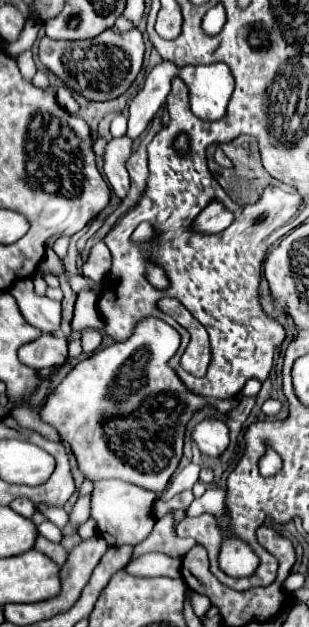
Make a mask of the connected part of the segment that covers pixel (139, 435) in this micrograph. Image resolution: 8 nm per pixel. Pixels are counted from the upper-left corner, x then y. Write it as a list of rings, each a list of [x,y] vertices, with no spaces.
[[[140,321],[130,339],[114,343],[92,357],[80,361],[64,381],[48,395],[40,417],[56,427],[60,437],[70,443],[80,471],[88,479],[122,479],[138,487],[162,493],[182,459],[184,431],[192,415],[204,407],[214,407],[218,413],[228,415],[240,403],[240,395],[232,399],[204,399],[190,393],[176,371],[168,365],[170,357],[180,345],[180,335],[164,321]]]

